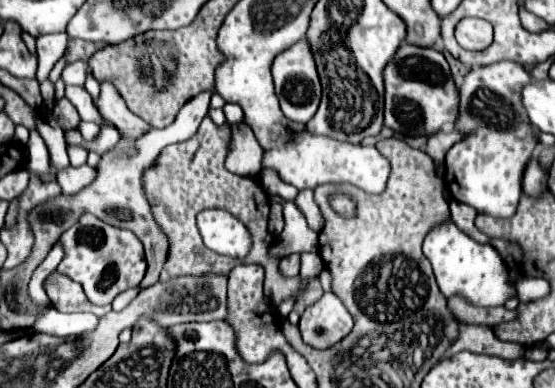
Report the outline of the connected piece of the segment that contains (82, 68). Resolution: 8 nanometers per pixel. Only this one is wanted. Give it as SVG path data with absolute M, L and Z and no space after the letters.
M77 60L73 64L67 64L61 74L63 82L73 84L73 86L83 86L85 78L87 78L87 70L89 70L89 64L85 60Z

